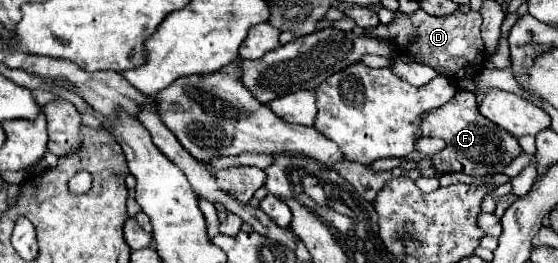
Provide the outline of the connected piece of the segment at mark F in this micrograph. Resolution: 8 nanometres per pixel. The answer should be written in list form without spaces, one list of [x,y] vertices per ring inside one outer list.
[[[457,90],[457,94],[447,104],[443,104],[441,108],[433,108],[427,114],[423,114],[417,134],[421,138],[435,136],[435,138],[445,140],[445,148],[435,156],[435,170],[439,170],[439,172],[465,172],[471,176],[493,176],[493,174],[503,172],[505,166],[509,166],[519,154],[523,154],[519,140],[515,136],[511,136],[509,132],[505,132],[503,128],[499,128],[497,124],[493,124],[491,120],[487,120],[485,116],[479,114],[475,94],[467,92],[467,90]]]

